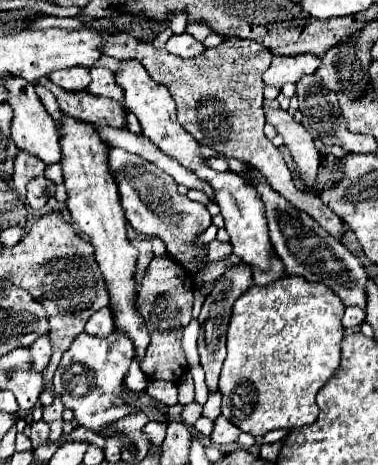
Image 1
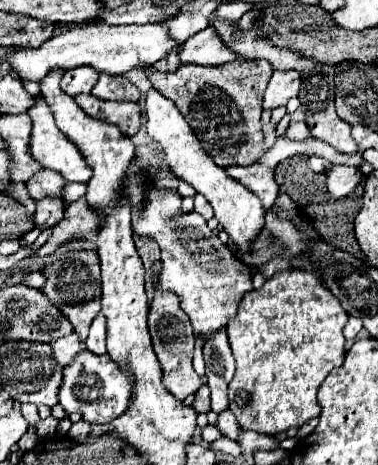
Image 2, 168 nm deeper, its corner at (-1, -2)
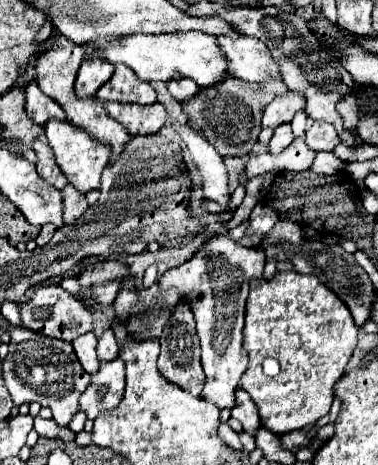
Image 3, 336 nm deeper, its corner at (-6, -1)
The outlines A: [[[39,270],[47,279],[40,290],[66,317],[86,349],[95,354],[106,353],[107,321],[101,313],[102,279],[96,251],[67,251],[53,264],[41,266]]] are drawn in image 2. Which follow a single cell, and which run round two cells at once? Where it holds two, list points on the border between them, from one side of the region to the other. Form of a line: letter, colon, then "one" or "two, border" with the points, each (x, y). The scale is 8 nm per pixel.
A: two, border (100, 311), (92, 319), (85, 341)

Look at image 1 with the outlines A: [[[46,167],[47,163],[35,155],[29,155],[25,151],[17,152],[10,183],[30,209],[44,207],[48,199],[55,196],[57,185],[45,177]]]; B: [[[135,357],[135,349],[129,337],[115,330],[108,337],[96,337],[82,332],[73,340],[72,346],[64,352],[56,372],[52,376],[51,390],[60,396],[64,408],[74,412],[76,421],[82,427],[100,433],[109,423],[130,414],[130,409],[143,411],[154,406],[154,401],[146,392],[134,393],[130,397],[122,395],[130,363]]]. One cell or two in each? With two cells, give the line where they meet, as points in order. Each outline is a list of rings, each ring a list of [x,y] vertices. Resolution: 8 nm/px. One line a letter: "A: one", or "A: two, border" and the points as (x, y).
A: two, border (44, 176), (32, 178), (27, 183), (24, 198)
B: one

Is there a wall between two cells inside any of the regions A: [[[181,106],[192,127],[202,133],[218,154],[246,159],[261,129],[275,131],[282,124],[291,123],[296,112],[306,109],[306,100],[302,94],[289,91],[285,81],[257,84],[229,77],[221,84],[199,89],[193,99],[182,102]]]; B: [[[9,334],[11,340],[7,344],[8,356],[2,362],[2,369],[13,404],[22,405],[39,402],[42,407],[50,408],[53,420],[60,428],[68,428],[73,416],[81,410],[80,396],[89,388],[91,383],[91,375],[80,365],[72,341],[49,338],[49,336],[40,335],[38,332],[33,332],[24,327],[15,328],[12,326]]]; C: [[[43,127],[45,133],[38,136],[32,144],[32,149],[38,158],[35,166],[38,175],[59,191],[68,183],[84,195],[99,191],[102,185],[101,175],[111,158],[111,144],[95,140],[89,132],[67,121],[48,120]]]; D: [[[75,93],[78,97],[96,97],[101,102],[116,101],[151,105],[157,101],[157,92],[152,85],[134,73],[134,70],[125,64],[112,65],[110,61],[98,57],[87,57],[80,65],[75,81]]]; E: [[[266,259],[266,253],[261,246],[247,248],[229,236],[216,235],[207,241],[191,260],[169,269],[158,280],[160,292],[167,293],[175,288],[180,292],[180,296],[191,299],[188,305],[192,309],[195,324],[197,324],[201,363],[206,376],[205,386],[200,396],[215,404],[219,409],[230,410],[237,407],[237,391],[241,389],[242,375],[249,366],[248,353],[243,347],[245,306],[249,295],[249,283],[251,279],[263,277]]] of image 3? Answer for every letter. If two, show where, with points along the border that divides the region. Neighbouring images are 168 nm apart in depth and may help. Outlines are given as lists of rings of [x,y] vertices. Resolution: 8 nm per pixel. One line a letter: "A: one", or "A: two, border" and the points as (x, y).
A: two, border (288, 91), (279, 94), (263, 110), (260, 118), (261, 128)
B: one
C: two, border (45, 133), (44, 135), (51, 147), (55, 161), (69, 182)
D: two, border (115, 65), (113, 74), (96, 91), (95, 96)
E: one

